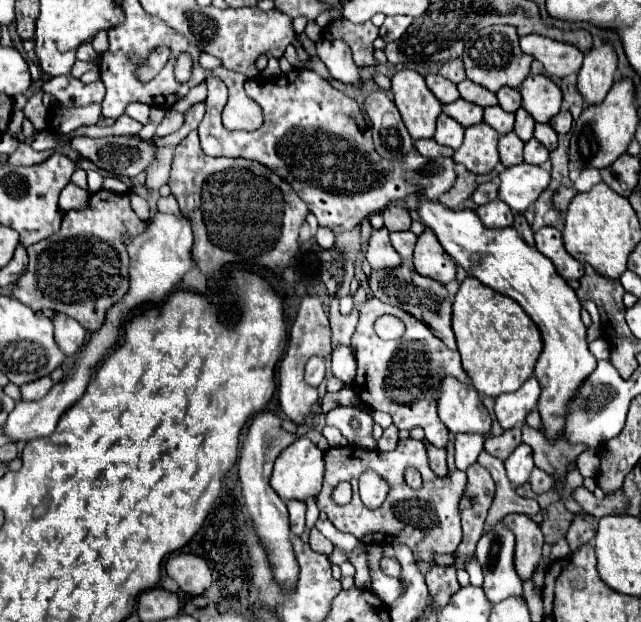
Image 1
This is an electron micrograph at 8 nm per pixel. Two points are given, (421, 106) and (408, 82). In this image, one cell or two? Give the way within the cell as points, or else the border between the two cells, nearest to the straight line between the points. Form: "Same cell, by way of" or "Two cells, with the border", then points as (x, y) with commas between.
Same cell, by way of (405, 97)

